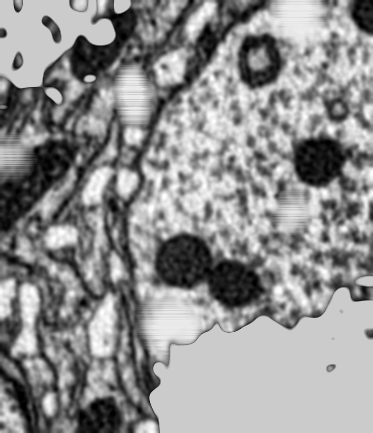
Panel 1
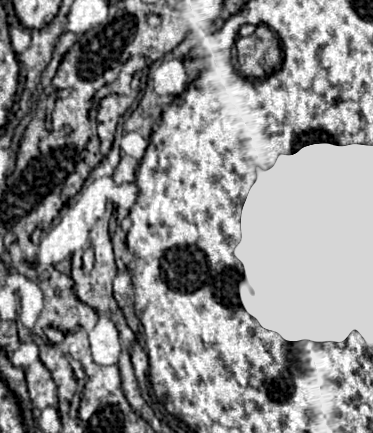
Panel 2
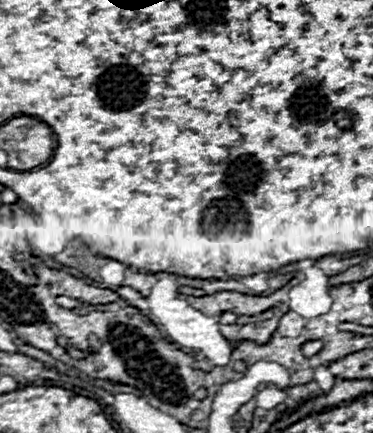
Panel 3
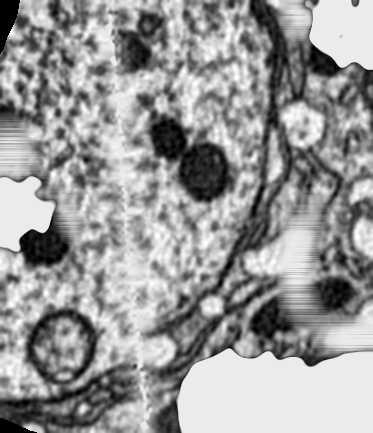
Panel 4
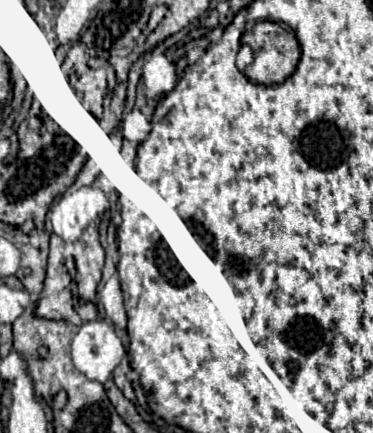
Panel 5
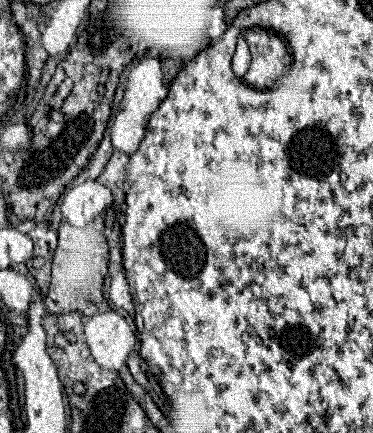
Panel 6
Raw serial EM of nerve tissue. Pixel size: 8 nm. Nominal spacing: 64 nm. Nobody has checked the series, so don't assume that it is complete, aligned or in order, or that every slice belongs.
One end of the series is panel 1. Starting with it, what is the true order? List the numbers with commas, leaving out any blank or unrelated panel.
1, 2, 3, 4, 5, 6

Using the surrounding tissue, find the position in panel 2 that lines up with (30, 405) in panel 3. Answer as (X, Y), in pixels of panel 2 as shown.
(0, 61)

